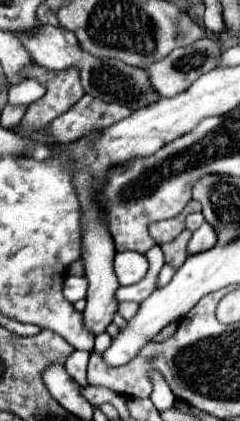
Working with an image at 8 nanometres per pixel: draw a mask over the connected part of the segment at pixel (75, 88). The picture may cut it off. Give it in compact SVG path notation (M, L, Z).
M29 67L27 75L39 79L41 85L45 85L46 93L27 108L25 117L21 119L19 129L25 135L35 133L35 129L43 129L55 117L69 111L85 95L75 69L49 73L45 67Z

